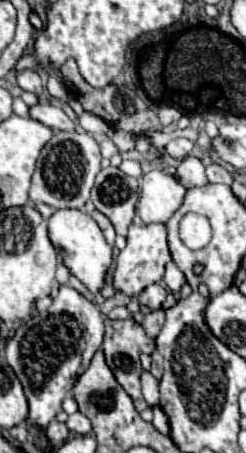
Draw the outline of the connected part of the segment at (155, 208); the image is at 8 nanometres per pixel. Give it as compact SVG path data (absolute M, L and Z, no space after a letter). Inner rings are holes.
M151 169L141 177L137 213L143 223L165 223L185 199L187 189L167 171Z

